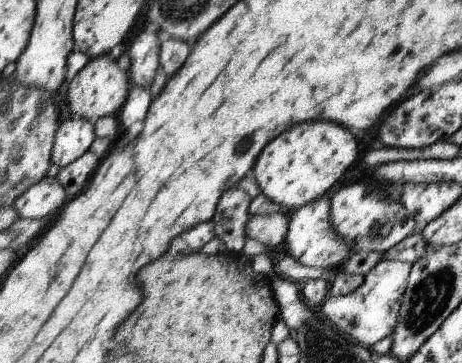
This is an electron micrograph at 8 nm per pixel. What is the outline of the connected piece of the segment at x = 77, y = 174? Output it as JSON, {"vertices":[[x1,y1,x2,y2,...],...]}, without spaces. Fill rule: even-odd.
{"vertices":[[88,151,84,156,85,158,79,157,71,165,61,167,55,177,61,186,65,186,65,190,69,190,69,198,75,198,83,190,83,186,99,166,99,160,95,158,95,154]]}

